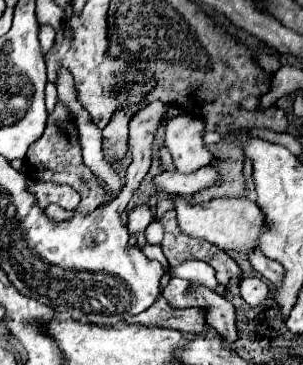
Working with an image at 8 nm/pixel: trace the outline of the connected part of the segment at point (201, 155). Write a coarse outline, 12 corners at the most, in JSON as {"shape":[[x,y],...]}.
{"shape":[[175,115],[165,145],[179,173],[213,161],[201,139],[203,119]]}

